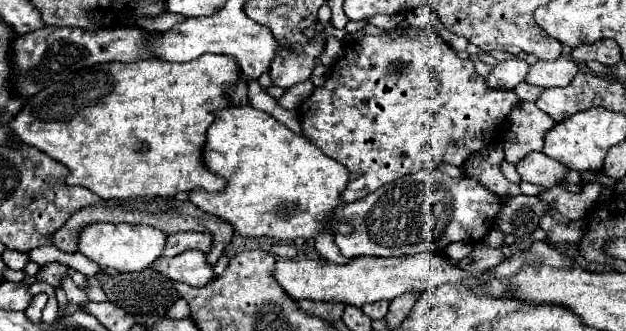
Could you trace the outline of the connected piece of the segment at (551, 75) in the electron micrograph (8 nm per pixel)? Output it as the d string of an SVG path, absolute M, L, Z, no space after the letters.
M558 57L556 61L538 61L530 67L526 81L540 87L566 87L576 73L580 71L578 63L568 57Z

